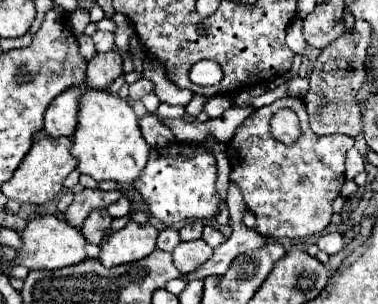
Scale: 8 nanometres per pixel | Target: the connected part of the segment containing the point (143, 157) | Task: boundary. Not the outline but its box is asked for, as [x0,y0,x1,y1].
[72,88,150,186]

